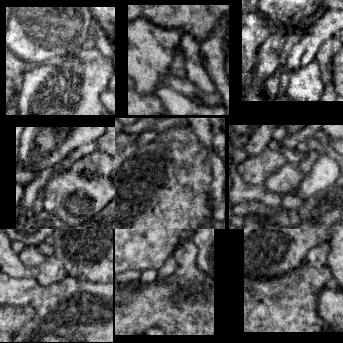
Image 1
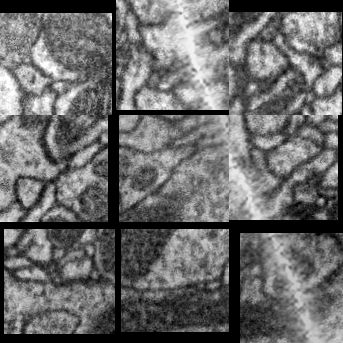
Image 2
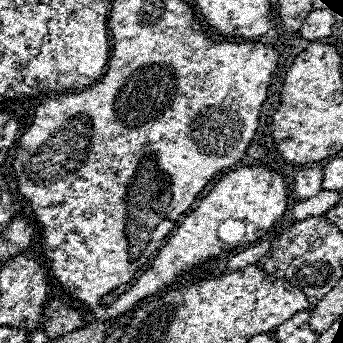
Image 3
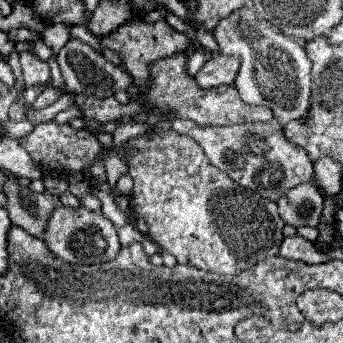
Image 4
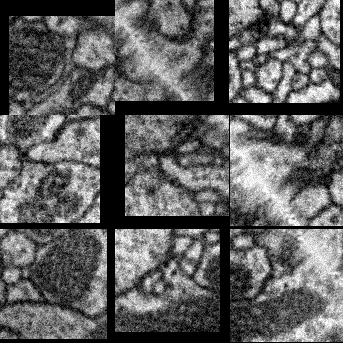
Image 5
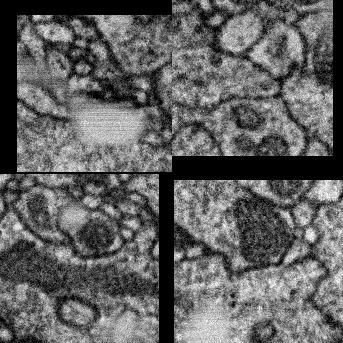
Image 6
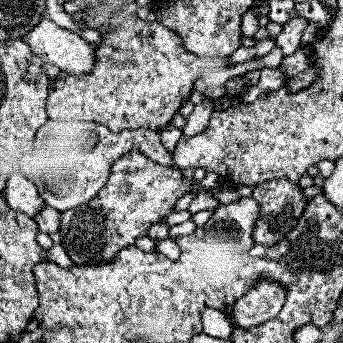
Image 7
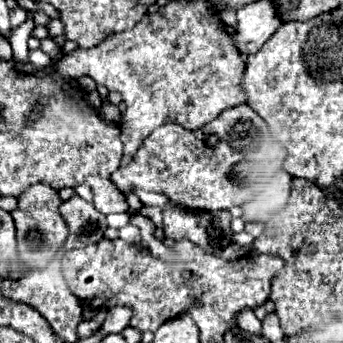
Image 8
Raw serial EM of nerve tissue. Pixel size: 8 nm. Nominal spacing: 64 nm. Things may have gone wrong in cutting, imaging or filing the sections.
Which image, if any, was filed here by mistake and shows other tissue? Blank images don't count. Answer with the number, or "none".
3

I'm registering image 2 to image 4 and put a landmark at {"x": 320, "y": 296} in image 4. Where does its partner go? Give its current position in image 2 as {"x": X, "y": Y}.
{"x": 53, "y": 316}

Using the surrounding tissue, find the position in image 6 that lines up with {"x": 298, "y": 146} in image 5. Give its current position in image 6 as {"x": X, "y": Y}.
{"x": 40, "y": 131}

